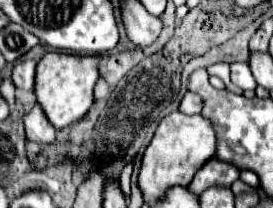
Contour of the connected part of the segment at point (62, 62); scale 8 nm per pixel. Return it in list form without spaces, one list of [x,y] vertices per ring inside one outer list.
[[[50,51],[38,61],[34,91],[48,121],[56,129],[70,127],[90,111],[94,103],[94,85],[100,79],[98,65],[100,65],[98,55],[70,55],[58,51]]]

